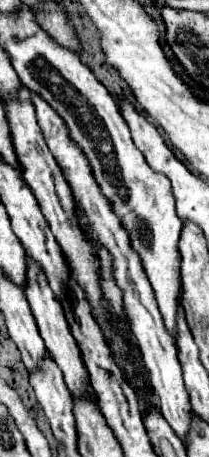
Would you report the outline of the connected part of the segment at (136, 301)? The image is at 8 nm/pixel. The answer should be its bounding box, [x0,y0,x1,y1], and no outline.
[30,91,190,441]

